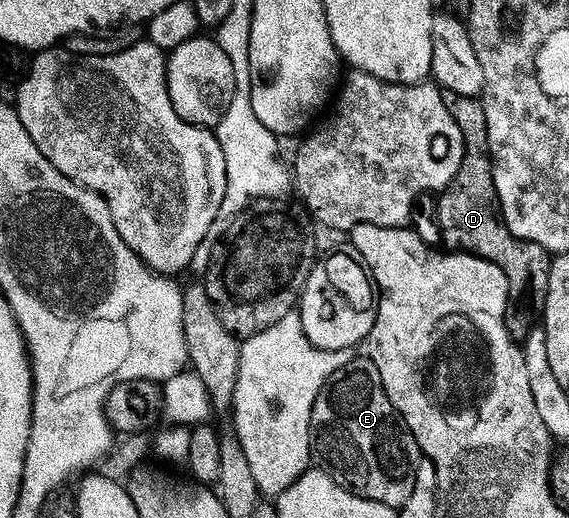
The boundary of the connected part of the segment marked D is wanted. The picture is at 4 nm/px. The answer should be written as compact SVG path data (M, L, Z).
M443 92L442 98L452 119L456 119L456 127L460 127L460 135L464 135L466 147L460 171L456 171L456 175L439 196L442 198L438 201L438 225L442 228L442 241L446 244L443 246L450 251L475 253L477 257L496 263L496 267L504 271L509 301L505 315L506 329L515 339L525 338L535 324L536 314L546 296L551 254L534 241L522 241L514 237L502 219L494 186L494 171L487 170L482 153L483 136L487 128L481 100L447 92Z

